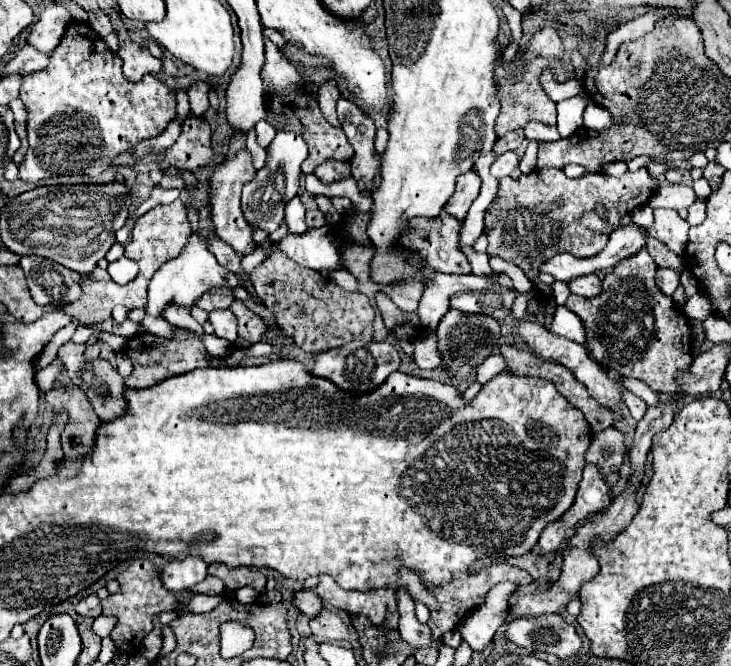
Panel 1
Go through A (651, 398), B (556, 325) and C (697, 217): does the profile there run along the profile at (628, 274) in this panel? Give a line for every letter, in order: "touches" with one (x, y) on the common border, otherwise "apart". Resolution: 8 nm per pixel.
A: touches (642, 381)
B: touches (578, 319)
C: apart

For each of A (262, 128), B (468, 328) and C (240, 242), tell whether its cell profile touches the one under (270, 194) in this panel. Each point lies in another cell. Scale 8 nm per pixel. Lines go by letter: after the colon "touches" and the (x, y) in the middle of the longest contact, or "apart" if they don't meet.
A: touches (272, 140)
B: apart
C: touches (241, 203)

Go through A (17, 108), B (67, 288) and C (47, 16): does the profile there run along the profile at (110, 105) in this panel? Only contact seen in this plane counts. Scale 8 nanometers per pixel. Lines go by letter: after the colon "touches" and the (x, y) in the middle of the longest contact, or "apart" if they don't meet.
A: touches (25, 110)
B: apart
C: touches (61, 37)

